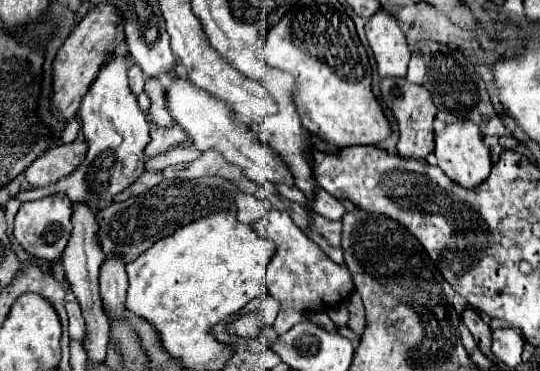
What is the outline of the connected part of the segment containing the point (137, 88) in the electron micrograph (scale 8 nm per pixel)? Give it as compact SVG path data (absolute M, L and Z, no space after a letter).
M131 65L127 75L129 75L129 87L131 87L131 91L133 91L135 95L139 95L139 93L143 91L143 85L145 85L145 79L143 79L141 69L139 69L137 65Z

